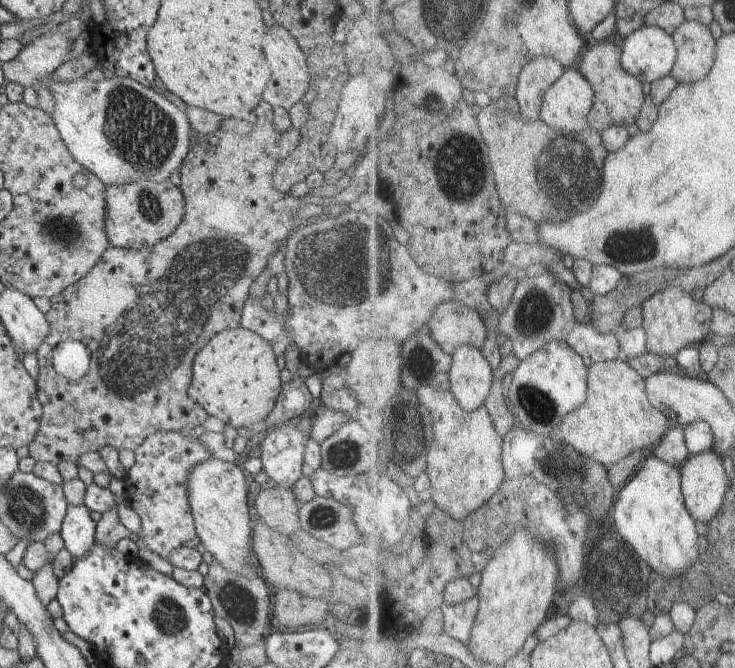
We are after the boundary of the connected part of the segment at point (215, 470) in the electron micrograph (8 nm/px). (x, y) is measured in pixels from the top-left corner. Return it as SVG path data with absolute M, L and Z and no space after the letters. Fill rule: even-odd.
M211 458L196 464L188 472L188 478L186 478L186 496L188 496L188 506L190 506L196 535L206 551L212 554L213 559L224 569L234 574L245 573L248 566L255 567L250 558L253 551L253 544L250 544L253 542L253 530L250 528L251 519L250 514L248 514L247 494L249 486L246 485L246 474L243 474L241 470L240 464Z

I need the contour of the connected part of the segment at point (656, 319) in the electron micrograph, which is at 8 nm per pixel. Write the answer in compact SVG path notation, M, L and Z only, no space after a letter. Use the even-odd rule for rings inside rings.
M670 288L656 294L644 305L645 324L650 336L650 350L660 356L677 356L684 348L695 344L707 343L714 336L712 324L715 318L715 309L704 300L692 299L692 294L684 292L682 288Z

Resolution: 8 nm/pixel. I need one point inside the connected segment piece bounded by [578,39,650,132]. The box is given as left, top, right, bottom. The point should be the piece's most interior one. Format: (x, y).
(621, 96)

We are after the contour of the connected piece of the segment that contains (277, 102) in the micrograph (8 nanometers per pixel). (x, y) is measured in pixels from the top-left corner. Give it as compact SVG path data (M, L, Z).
M274 28L270 32L270 36L272 36L272 42L270 42L270 48L268 48L270 54L266 52L266 58L268 58L268 64L270 65L271 76L262 93L262 100L268 101L271 106L282 107L289 112L309 90L310 72L305 55L297 40L288 30Z

